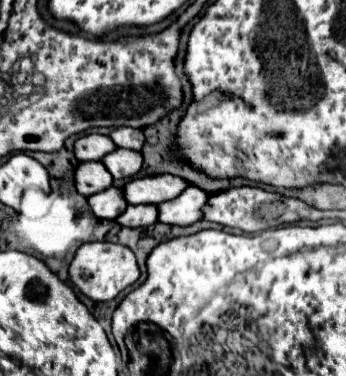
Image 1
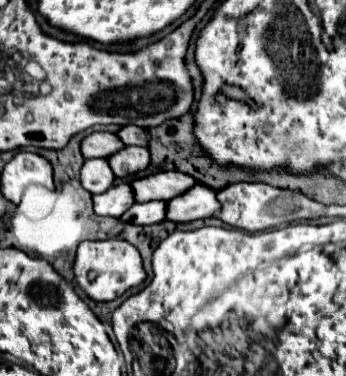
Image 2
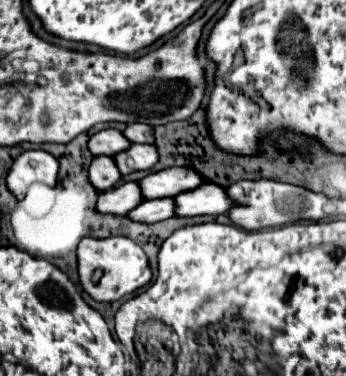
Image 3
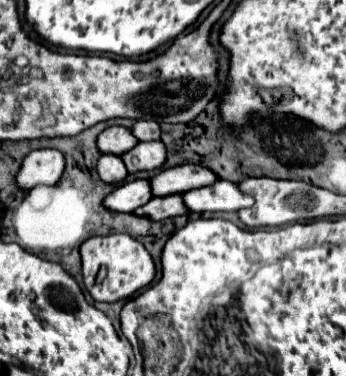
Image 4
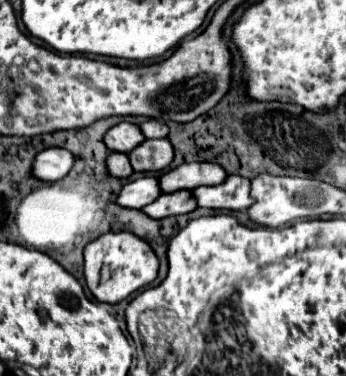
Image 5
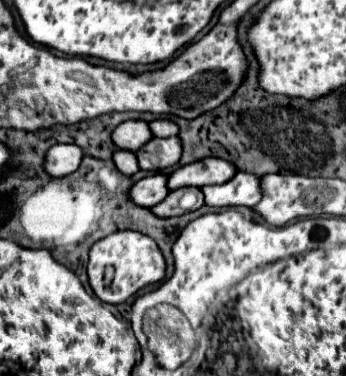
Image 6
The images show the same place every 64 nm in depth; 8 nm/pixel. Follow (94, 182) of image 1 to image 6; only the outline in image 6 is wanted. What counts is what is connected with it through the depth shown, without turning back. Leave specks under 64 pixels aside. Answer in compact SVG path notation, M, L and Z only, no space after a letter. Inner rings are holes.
M116 150L114 152L114 164L126 176L132 176L132 174L136 174L140 170L136 154L130 152L130 150Z

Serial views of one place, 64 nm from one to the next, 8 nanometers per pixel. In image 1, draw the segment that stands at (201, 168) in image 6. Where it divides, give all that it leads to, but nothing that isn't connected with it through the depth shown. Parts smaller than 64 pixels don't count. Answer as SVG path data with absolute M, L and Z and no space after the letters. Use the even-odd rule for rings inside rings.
M172 174L144 176L124 184L124 196L130 200L130 204L162 204L180 196L186 186L188 182L184 178Z

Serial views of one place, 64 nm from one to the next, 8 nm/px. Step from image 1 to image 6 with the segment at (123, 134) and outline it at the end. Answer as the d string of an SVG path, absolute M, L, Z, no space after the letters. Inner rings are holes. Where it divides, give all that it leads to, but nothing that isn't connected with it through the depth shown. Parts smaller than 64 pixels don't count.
M158 118L154 122L150 122L150 128L154 132L154 136L158 138L168 138L168 136L176 136L180 132L180 126L168 118Z

